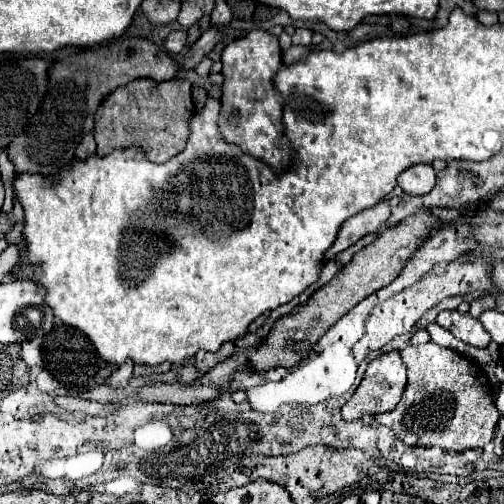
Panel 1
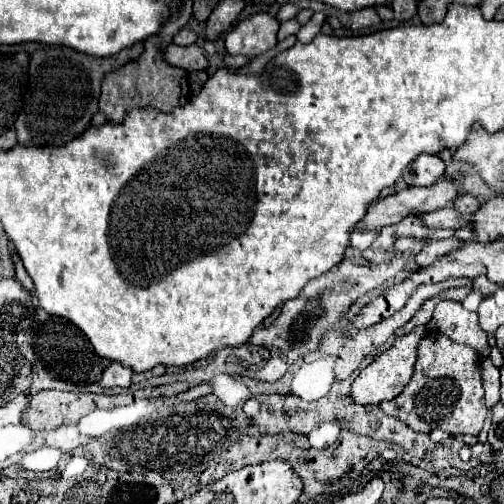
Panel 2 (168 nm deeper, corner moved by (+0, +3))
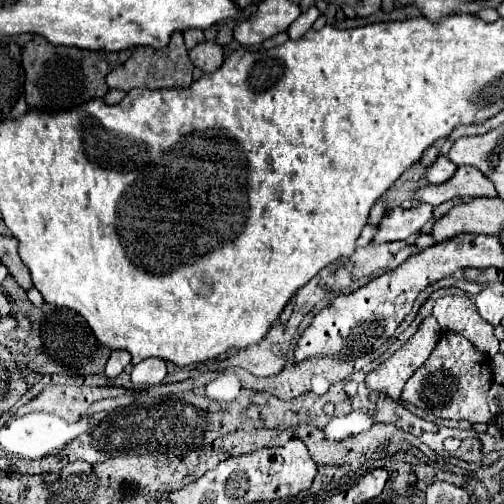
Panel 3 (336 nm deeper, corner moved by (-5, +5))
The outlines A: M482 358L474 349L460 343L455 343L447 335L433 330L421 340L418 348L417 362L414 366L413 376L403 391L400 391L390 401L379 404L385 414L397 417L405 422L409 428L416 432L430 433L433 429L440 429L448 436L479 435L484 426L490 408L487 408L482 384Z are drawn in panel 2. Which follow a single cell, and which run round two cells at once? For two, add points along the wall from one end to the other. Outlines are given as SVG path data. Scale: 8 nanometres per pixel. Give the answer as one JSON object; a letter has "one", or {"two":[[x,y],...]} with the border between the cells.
{"A":"one"}

